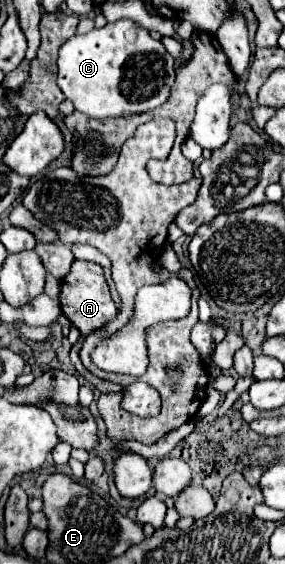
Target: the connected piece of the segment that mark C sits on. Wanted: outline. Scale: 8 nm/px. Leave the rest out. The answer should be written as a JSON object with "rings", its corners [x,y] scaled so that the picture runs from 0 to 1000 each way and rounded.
{"rings":[[[453,34],[375,41],[361,51],[326,51],[305,62],[249,66],[207,87],[200,119],[207,119],[207,133],[200,133],[207,154],[228,165],[228,172],[263,186],[270,197],[333,211],[439,207],[439,204],[537,197],[593,176],[607,140],[614,140],[614,108],[572,83],[572,76],[530,69],[523,55],[509,55],[502,48],[474,44]]]}

